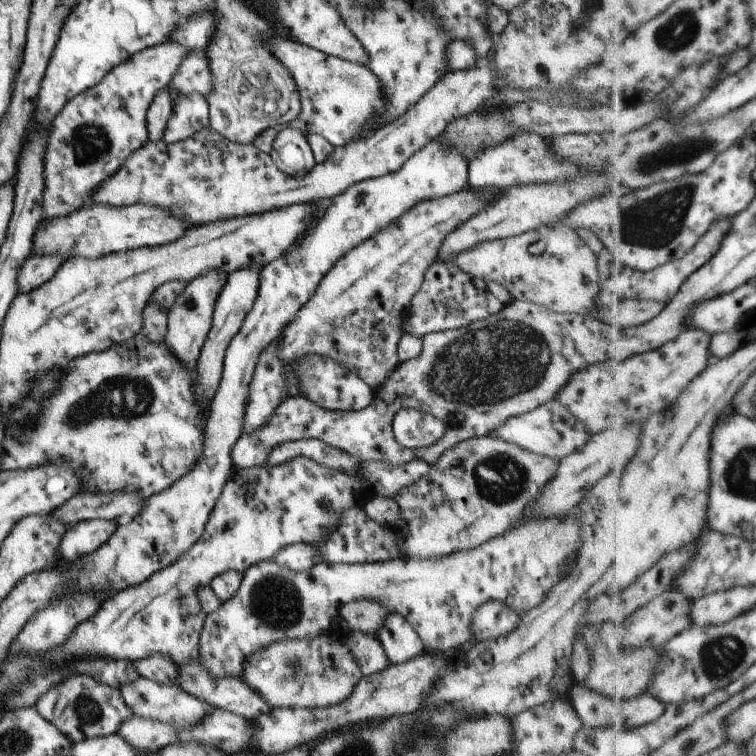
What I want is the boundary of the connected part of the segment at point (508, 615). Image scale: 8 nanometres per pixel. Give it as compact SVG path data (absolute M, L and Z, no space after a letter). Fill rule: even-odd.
M489 599L473 615L473 642L494 639L513 630L519 622L519 615L505 603Z

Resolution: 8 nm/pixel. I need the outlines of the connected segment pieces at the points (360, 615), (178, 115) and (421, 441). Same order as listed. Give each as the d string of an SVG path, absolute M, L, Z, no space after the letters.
M357 599L344 604L338 612L338 616L348 622L351 631L374 634L381 628L381 623L390 609L386 609L381 603Z
M202 94L175 96L171 112L160 138L167 144L192 137L195 132L209 127L208 104Z
M412 408L397 409L393 413L391 430L395 440L408 449L431 446L445 432L443 421Z

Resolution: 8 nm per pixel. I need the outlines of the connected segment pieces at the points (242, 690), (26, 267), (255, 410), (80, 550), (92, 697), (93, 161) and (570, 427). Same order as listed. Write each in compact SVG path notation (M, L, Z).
M198 656L194 661L186 665L178 666L176 684L186 693L192 694L196 699L211 705L215 709L221 709L246 719L254 719L259 715L266 715L270 712L270 706L240 677L213 678L200 663Z
M49 256L49 258L27 257L16 276L17 292L26 293L47 282L59 264L61 264L59 256Z
M276 340L269 343L257 357L252 379L248 384L242 433L249 434L261 425L264 426L275 407L287 398L283 365L276 352Z
M89 519L68 526L58 546L61 558L67 560L67 562L73 562L77 557L93 552L111 536L116 526L115 520L108 521L107 519Z
M79 674L69 675L54 687L47 689L36 700L34 707L41 717L55 725L71 743L117 733L119 725L132 716L117 689Z
M175 41L147 47L114 66L93 88L63 106L53 120L45 151L43 221L66 217L83 206L90 194L147 140L149 103L158 90L168 86L188 52Z
M555 398L533 410L509 417L500 427L487 435L516 444L523 450L554 459L563 458L573 451L581 449L591 436L588 428Z

